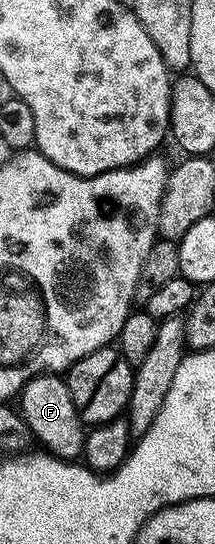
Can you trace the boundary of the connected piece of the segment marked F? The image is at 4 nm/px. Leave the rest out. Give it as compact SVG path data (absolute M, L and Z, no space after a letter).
M61 375L36 377L22 391L19 398L19 413L25 420L32 440L41 444L52 456L63 461L76 462L84 454L87 426L81 420L75 407L73 392L69 390L68 380Z

